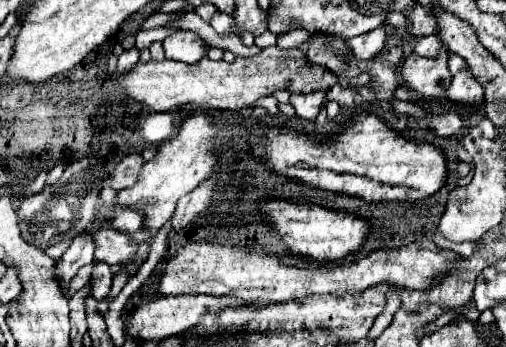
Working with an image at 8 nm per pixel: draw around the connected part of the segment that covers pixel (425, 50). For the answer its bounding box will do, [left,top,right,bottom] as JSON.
[410,36,442,58]

